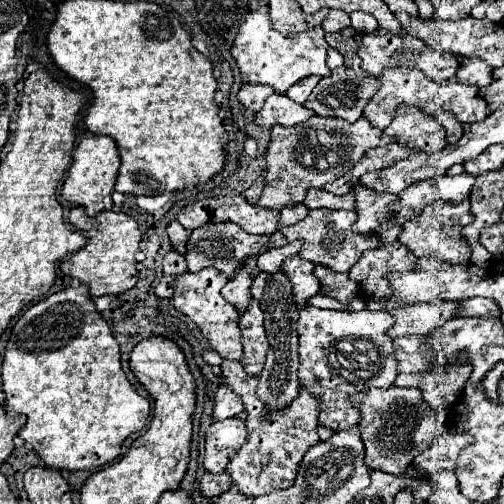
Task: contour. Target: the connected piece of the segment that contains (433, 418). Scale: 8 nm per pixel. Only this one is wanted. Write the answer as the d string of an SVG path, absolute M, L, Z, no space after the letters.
M370 388L354 396L358 408L362 410L362 420L358 424L362 432L362 440L366 446L364 464L372 470L382 470L390 474L404 474L412 460L424 452L440 434L444 416L432 410L424 400L418 388Z

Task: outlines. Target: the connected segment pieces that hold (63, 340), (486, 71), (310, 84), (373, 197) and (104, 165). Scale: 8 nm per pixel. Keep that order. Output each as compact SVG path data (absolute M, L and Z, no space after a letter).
M84 284L50 294L18 318L6 344L2 382L6 392L6 412L12 416L28 416L18 436L24 438L24 442L28 442L52 470L78 472L112 462L120 454L120 444L132 432L144 428L150 416L150 402L128 382L120 366L120 348Z
M474 58L474 60L462 60L456 76L464 84L486 86L492 80L492 68L486 62L478 60L478 58Z
M308 76L296 84L292 84L292 88L288 88L286 96L298 104L304 104L308 100L308 96L312 94L314 86L320 82L320 76Z
M356 184L354 190L356 190L354 212L358 214L358 220L352 224L352 230L364 236L378 236L380 246L396 242L402 232L402 226L394 222L390 204L394 204L398 196L388 192L376 192L360 184Z
M110 136L84 138L72 154L72 166L66 174L60 194L70 204L82 206L88 216L94 216L96 212L102 210L112 210L112 192L114 192L118 170L120 170L120 152Z

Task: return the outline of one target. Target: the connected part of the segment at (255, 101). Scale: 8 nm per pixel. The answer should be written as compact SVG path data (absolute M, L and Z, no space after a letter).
M244 84L242 90L238 92L238 100L240 100L246 108L258 112L258 110L264 106L264 100L266 100L270 94L274 94L274 88L268 88L266 84Z

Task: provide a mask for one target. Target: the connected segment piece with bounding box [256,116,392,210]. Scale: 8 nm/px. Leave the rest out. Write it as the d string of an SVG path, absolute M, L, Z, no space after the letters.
M312 116L308 122L298 126L274 126L272 140L266 152L268 176L264 182L264 192L258 206L280 210L288 204L298 204L304 200L306 190L324 188L324 184L334 182L344 172L348 172L366 150L390 144L392 138L384 136L384 130L372 126L366 116L348 124L340 118Z

